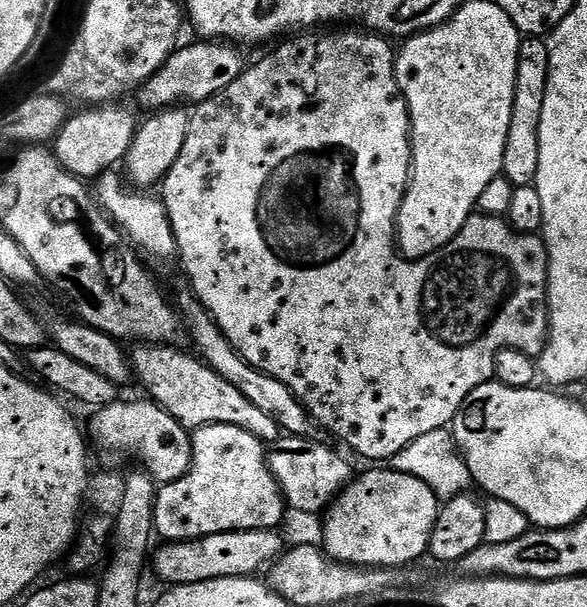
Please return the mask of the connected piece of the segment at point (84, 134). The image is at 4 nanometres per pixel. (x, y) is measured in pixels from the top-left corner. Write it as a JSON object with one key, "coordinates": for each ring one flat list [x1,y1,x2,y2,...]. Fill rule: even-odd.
{"coordinates":[[89,106,78,116,70,115,55,137,57,161,82,182,92,181,104,172,116,169,129,152,139,127,138,117,117,106]]}

